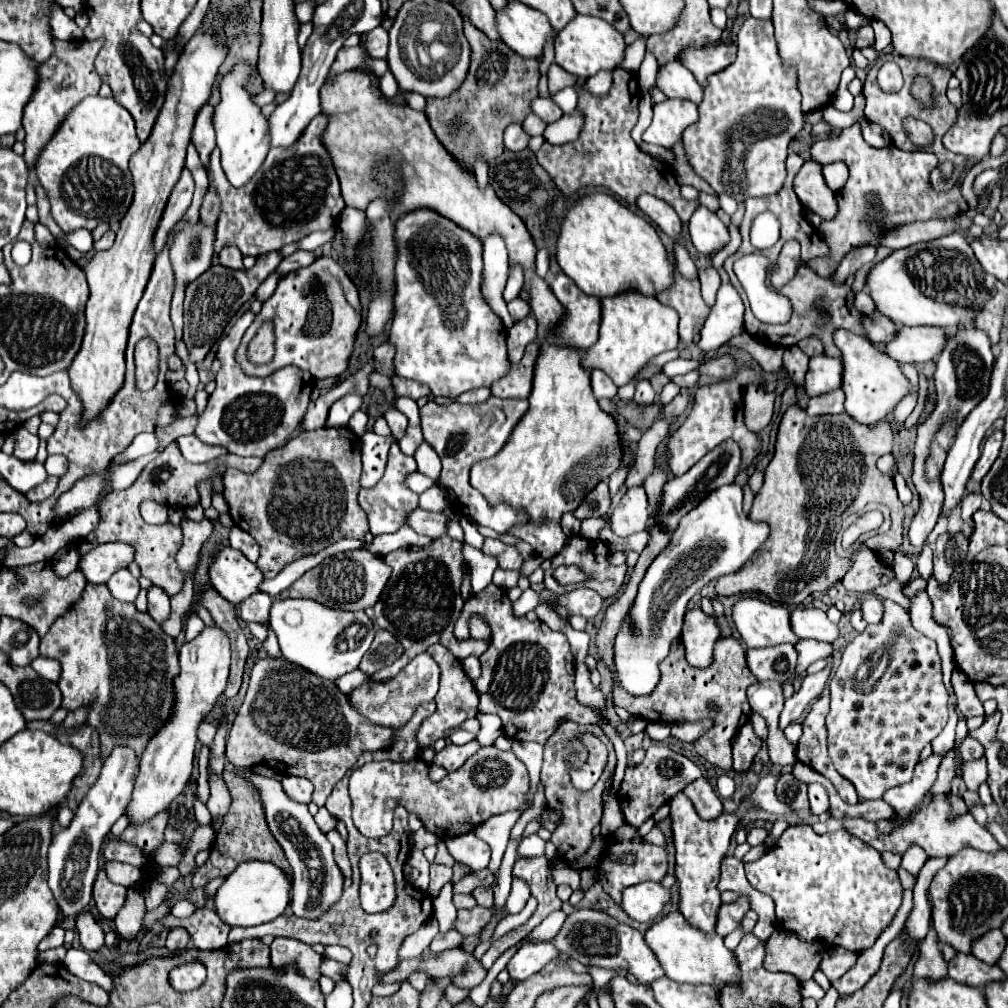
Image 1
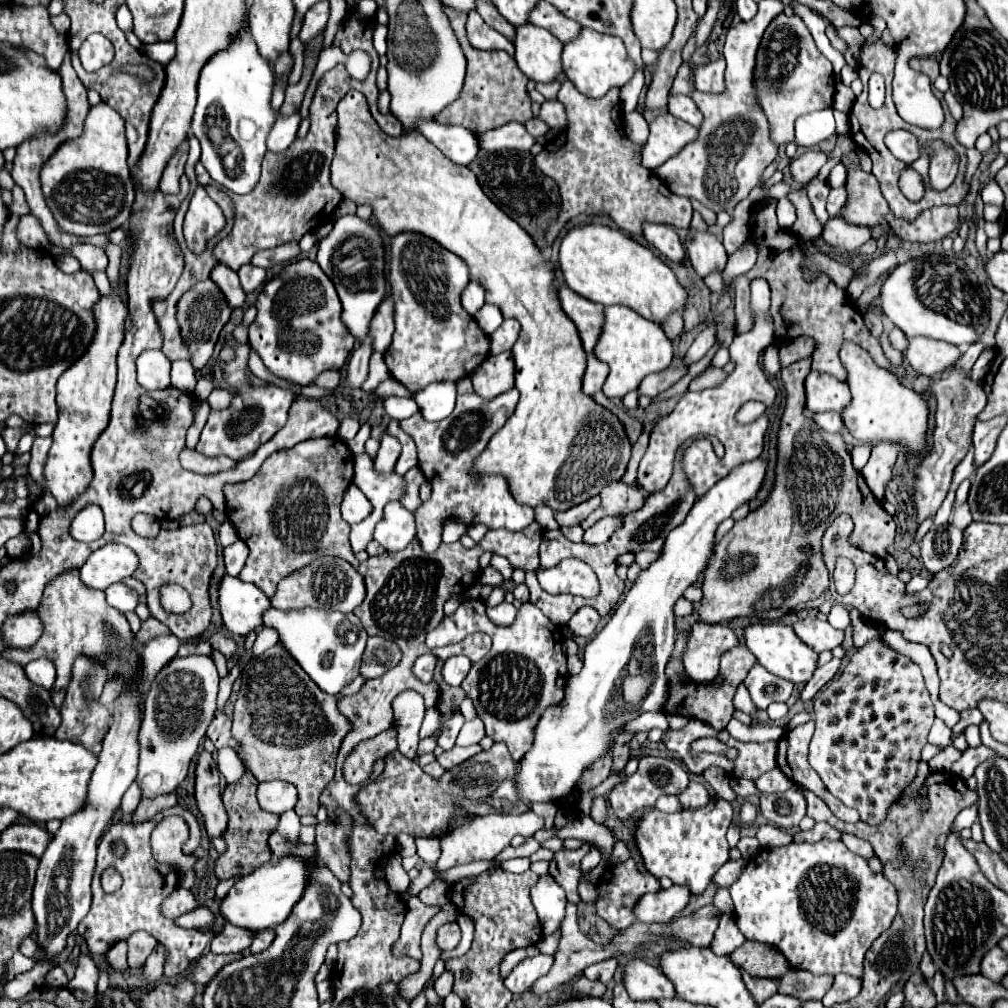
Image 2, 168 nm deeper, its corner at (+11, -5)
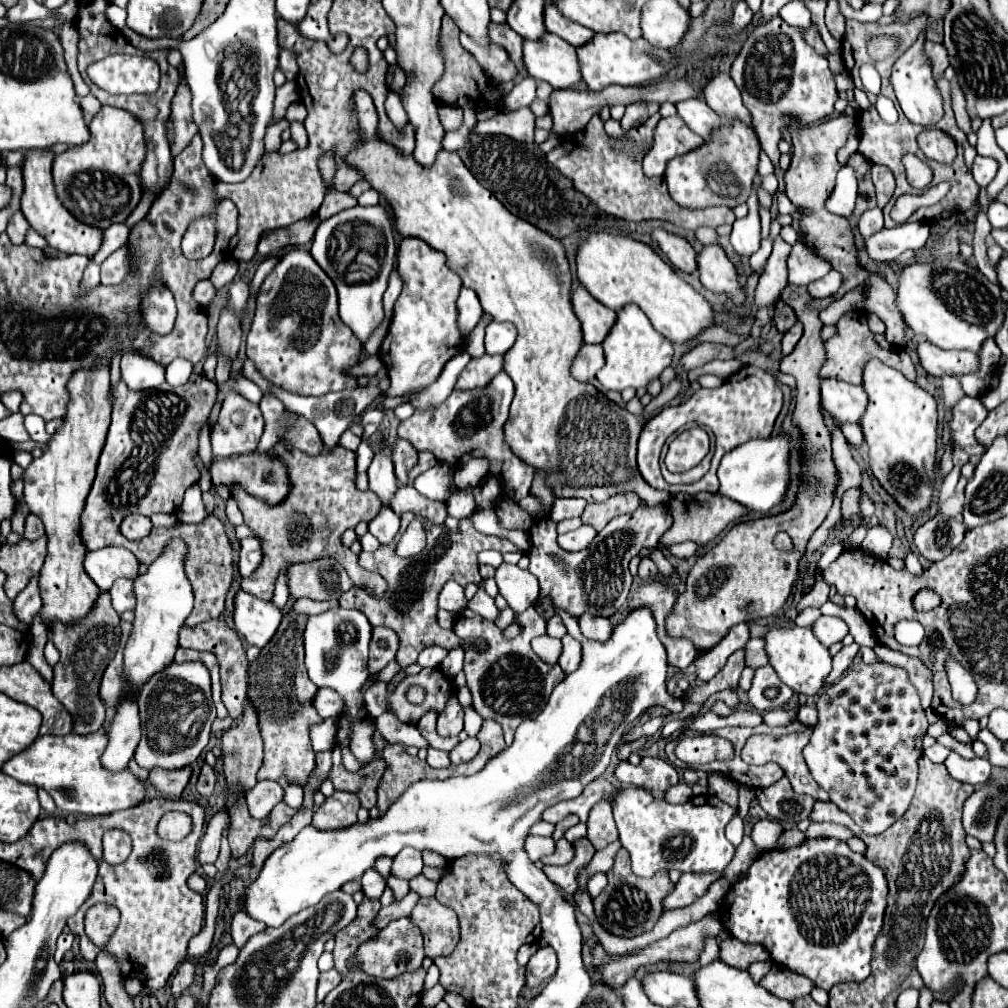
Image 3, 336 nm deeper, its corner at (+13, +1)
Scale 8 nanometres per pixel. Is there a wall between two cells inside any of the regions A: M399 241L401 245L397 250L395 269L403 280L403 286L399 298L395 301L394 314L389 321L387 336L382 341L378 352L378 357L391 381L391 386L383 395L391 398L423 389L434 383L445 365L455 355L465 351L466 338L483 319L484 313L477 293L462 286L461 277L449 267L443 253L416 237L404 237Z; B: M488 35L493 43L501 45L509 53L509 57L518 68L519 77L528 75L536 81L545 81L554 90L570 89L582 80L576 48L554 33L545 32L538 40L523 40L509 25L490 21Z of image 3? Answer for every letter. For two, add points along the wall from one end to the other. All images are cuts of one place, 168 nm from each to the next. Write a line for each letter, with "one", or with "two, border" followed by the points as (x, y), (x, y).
A: two, border (462, 286), (457, 295), (455, 305), (459, 332), (465, 338)
B: two, border (523, 40), (521, 43), (521, 60), (525, 74)

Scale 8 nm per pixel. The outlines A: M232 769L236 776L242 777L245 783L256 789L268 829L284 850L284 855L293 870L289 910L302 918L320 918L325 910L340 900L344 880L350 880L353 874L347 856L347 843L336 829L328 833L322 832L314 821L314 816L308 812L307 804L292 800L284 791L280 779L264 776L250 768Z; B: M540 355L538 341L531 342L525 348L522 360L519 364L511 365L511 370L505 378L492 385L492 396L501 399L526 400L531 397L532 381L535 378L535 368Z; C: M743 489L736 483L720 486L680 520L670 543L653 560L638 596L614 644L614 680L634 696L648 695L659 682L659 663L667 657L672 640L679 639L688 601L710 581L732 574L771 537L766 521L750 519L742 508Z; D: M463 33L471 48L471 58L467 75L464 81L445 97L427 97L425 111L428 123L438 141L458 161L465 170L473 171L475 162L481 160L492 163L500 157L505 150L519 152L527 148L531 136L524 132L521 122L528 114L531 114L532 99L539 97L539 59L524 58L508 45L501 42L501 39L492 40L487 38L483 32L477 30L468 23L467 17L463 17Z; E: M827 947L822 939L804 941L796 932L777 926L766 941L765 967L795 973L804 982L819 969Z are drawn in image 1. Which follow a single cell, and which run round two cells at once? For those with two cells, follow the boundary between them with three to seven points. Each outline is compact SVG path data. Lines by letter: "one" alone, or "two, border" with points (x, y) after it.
A: two, border (326, 833), (325, 836), (331, 843), (332, 857), (344, 878)
B: one
C: one
D: two, border (520, 123), (510, 123), (503, 130), (502, 142), (505, 149)
E: one

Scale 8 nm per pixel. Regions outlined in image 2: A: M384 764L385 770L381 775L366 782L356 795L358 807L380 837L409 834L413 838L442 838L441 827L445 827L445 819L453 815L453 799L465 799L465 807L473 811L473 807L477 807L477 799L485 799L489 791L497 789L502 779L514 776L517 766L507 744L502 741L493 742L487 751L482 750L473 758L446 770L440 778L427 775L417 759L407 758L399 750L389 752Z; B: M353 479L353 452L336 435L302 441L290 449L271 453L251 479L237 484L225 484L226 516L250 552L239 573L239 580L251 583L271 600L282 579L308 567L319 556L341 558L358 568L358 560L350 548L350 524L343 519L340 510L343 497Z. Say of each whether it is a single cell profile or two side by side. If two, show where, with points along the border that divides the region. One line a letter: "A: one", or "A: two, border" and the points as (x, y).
A: one
B: one

